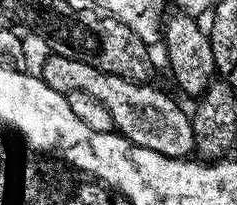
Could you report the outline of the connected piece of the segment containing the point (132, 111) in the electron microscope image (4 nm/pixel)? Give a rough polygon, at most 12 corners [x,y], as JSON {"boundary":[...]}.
{"boundary":[[55,53],[48,89],[100,101],[118,134],[169,159],[194,151],[190,115],[153,85]]}

